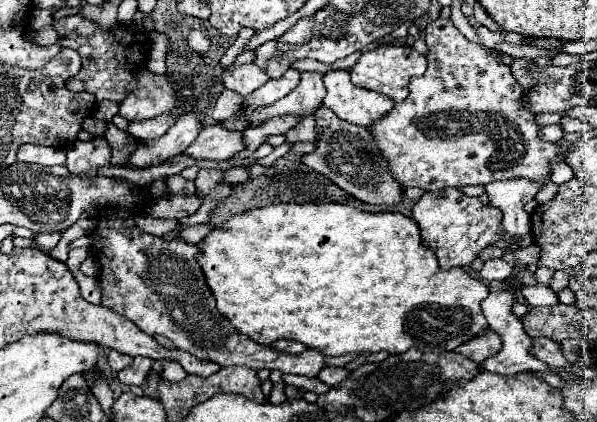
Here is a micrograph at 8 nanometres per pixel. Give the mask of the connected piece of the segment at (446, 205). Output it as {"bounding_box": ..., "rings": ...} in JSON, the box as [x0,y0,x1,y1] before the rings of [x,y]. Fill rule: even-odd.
{"bounding_box":[412,188,500,268],"rings":[[[458,188],[426,192],[412,208],[412,218],[420,224],[424,244],[428,248],[436,248],[436,256],[442,268],[466,266],[478,256],[480,250],[500,240],[500,208],[492,204],[482,204],[478,198],[468,198]]]}

